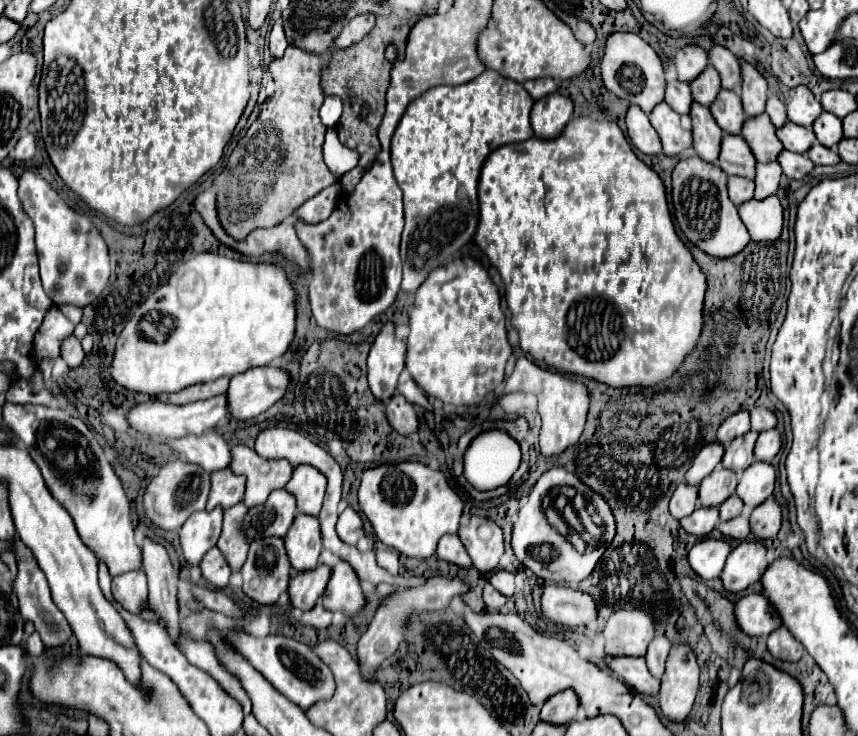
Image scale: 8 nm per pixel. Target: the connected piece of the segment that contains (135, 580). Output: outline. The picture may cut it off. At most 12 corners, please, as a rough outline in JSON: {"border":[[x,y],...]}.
{"border":[[144,570],[112,578],[114,598],[138,614],[148,600]]}

